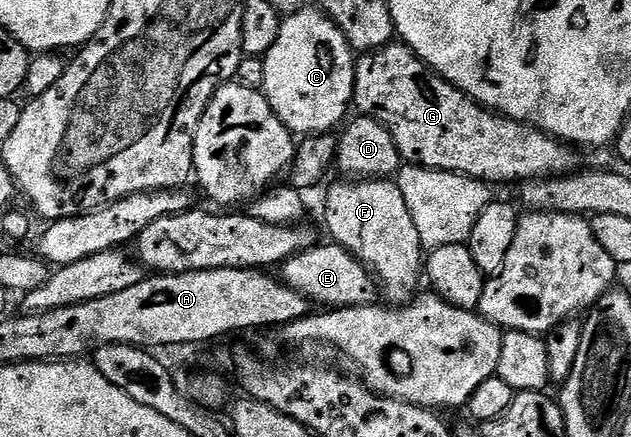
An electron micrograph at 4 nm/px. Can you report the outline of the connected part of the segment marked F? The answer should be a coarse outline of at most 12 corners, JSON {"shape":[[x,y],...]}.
{"shape":[[396,181],[335,184],[328,237],[402,306],[425,249]]}

